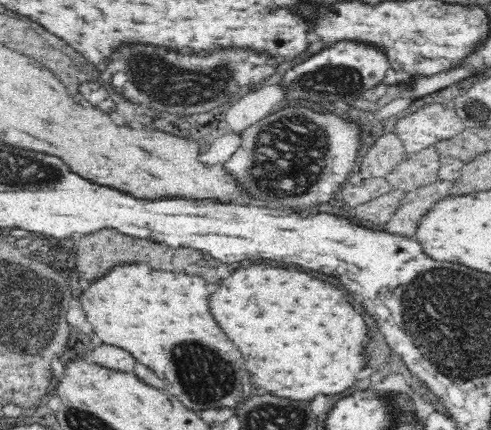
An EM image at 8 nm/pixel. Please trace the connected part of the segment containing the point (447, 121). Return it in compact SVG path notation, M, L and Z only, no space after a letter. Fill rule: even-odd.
M431 103L399 118L392 129L403 142L405 152L411 155L462 132L465 127L460 119L451 105Z

